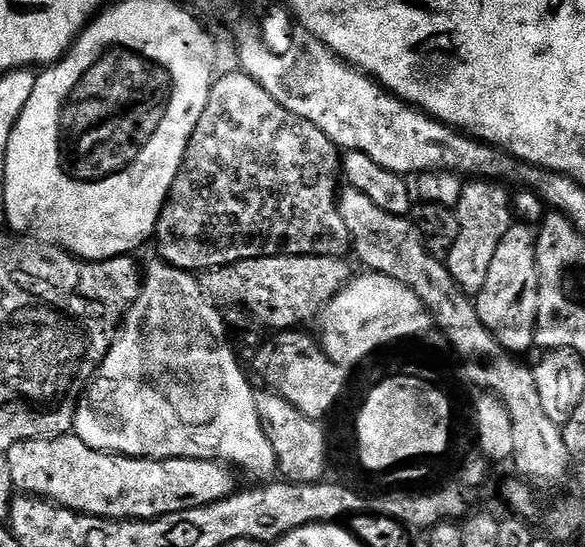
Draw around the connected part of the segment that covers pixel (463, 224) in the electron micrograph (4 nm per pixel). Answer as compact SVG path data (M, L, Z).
M482 178L465 182L462 197L454 208L458 221L458 239L454 241L454 249L450 249L446 262L450 277L454 277L454 281L469 297L475 297L482 285L486 285L494 253L514 222L510 191L504 187L507 186L503 182Z

